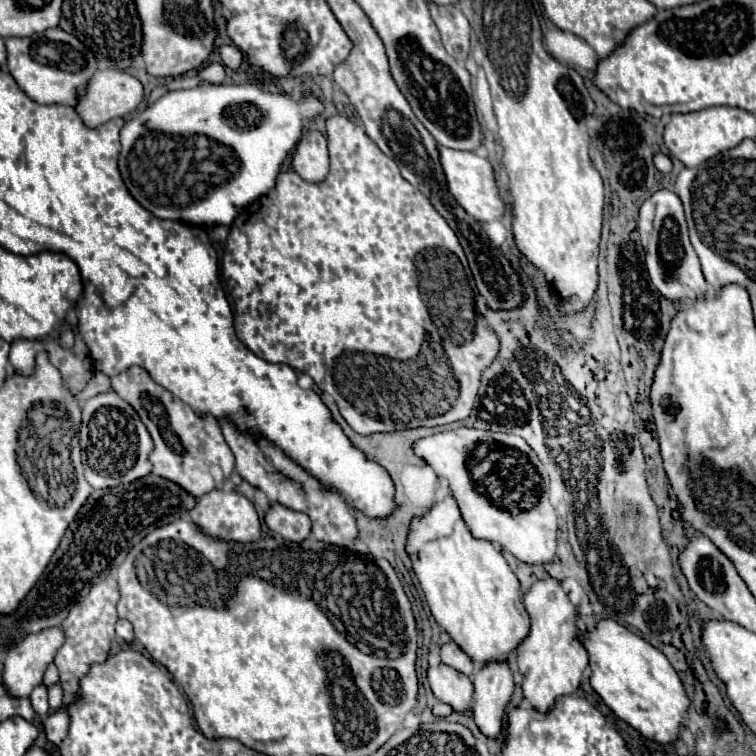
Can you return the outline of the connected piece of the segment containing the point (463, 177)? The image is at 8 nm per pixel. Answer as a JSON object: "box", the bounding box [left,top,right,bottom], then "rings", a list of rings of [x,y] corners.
{"box":[439,146,505,222],"rings":[[[439,146],[439,154],[441,154],[441,166],[445,170],[449,192],[465,208],[465,212],[471,214],[479,222],[503,220],[505,204],[499,196],[499,188],[495,184],[495,172],[493,172],[491,162],[487,158],[475,154],[475,152],[451,150],[451,148],[445,148],[445,146]]]}

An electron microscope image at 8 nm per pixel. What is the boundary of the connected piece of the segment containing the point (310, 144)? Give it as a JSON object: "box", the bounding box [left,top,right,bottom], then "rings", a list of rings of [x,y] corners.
{"box":[293,132,329,182],"rings":[[[307,132],[295,152],[293,152],[293,168],[307,182],[323,182],[329,172],[329,154],[327,140],[321,132]]]}

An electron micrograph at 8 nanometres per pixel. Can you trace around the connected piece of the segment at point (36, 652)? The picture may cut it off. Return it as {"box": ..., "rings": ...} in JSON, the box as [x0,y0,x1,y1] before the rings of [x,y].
{"box":[3,628,65,698],"rings":[[[49,628],[49,630],[41,630],[37,634],[29,634],[23,642],[13,646],[5,654],[3,682],[5,682],[5,688],[9,690],[9,694],[13,694],[13,698],[27,698],[31,694],[31,690],[41,684],[43,672],[53,662],[53,658],[57,654],[57,650],[61,648],[63,640],[65,640],[65,636],[63,636],[61,628]]]}

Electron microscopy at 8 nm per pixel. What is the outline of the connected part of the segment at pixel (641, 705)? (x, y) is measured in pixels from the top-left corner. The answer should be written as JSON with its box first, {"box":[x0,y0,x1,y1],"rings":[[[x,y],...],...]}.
{"box":[581,620,689,744],"rings":[[[601,620],[593,632],[581,634],[593,668],[591,686],[613,710],[643,738],[657,744],[675,742],[681,736],[683,716],[689,710],[689,696],[669,660],[643,638],[613,620]]]}

